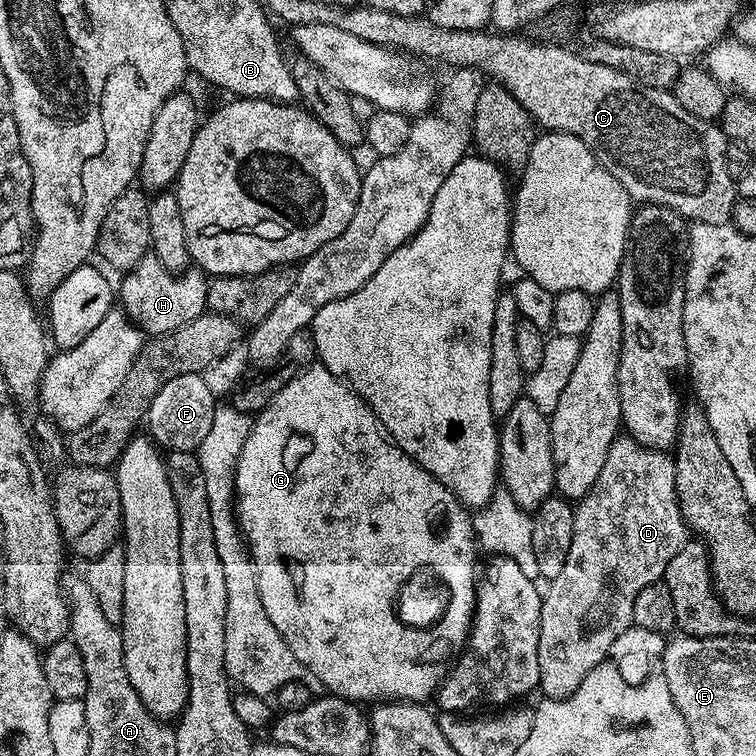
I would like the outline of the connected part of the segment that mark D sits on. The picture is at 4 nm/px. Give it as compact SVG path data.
M621 434L617 436L616 440L610 446L610 450L608 451L608 457L606 458L606 462L602 466L602 474L598 474L598 480L585 494L583 498L575 505L576 509L576 517L574 518L574 539L570 542L570 554L566 557L566 566L562 569L562 574L558 574L558 578L554 578L547 585L546 591L543 593L542 599L540 601L540 629L538 630L538 670L540 671L540 687L539 691L543 693L545 697L551 698L553 700L563 700L565 696L569 696L570 694L574 694L574 690L578 690L578 686L582 686L582 678L586 678L586 674L590 674L590 670L594 670L594 666L598 666L599 664L605 663L609 659L608 651L610 650L610 646L614 642L614 638L618 638L618 634L622 634L622 630L626 630L627 628L633 627L632 623L632 615L634 614L634 598L638 598L638 590L646 590L646 586L650 586L651 584L657 583L663 577L664 571L666 570L666 566L670 562L670 558L674 558L674 554L678 554L678 550L682 550L682 546L684 545L685 540L689 539L690 533L688 530L688 525L684 523L684 519L682 518L682 514L680 513L680 503L678 502L678 498L676 497L676 461L673 459L671 455L667 451L657 450L655 448L647 448L646 446L642 446L638 443L638 441L632 439L631 436L627 434Z

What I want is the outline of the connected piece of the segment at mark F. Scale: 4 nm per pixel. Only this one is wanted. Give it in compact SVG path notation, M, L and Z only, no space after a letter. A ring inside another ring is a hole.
M201 373L182 374L166 382L155 396L148 408L146 428L148 424L151 439L161 449L195 453L210 430L210 422L214 422L217 407L217 397L213 396L210 386L206 386Z

